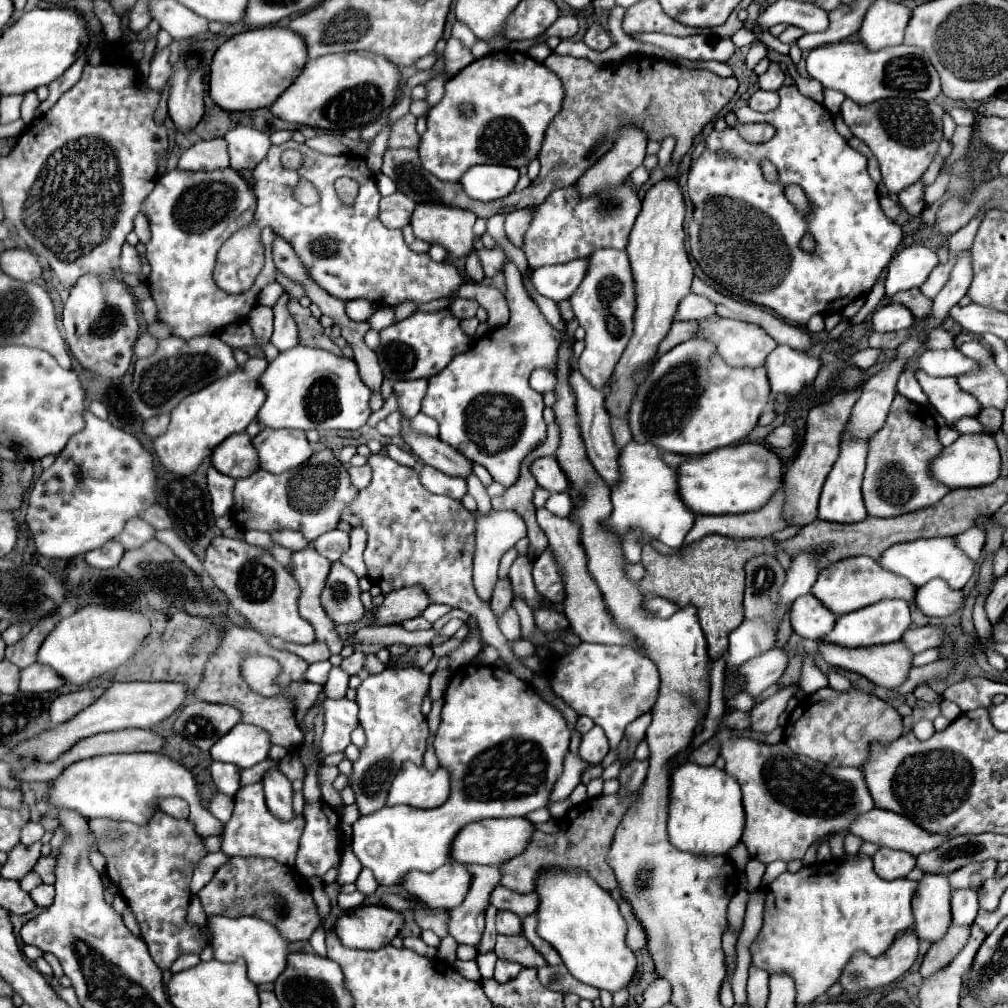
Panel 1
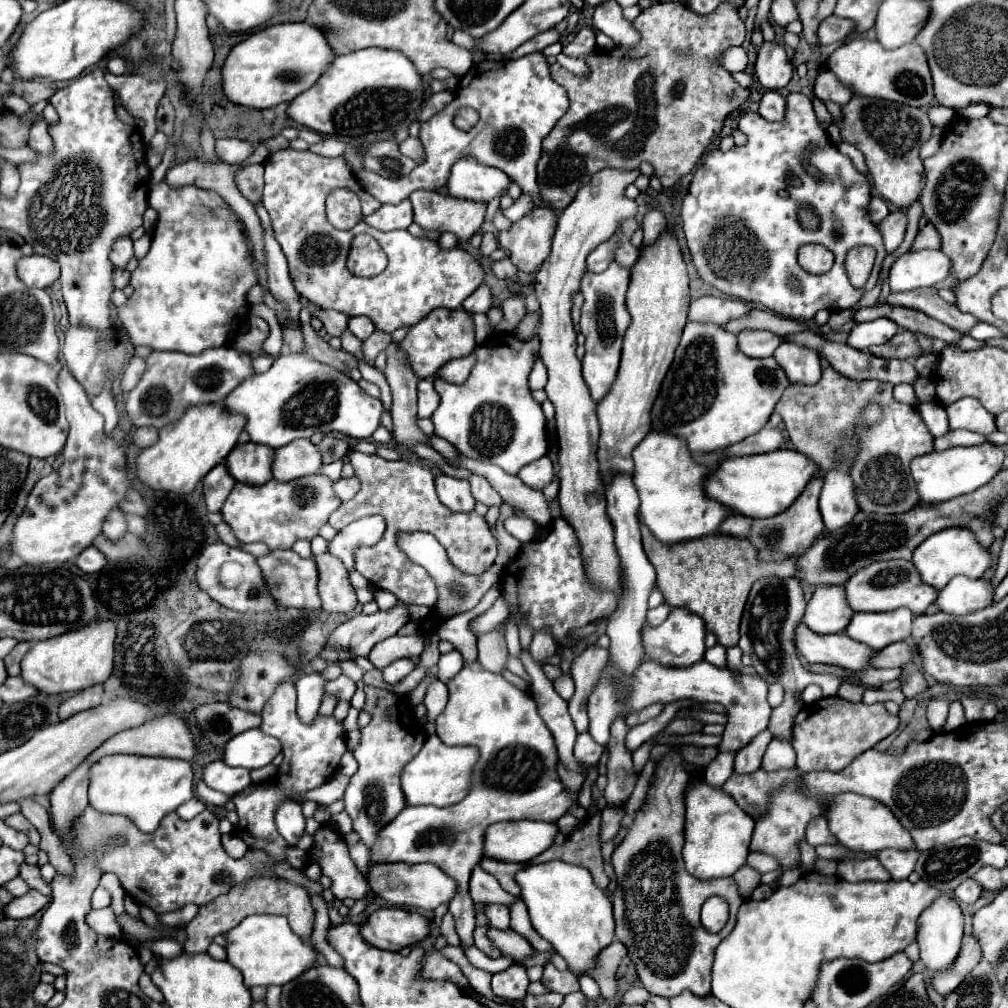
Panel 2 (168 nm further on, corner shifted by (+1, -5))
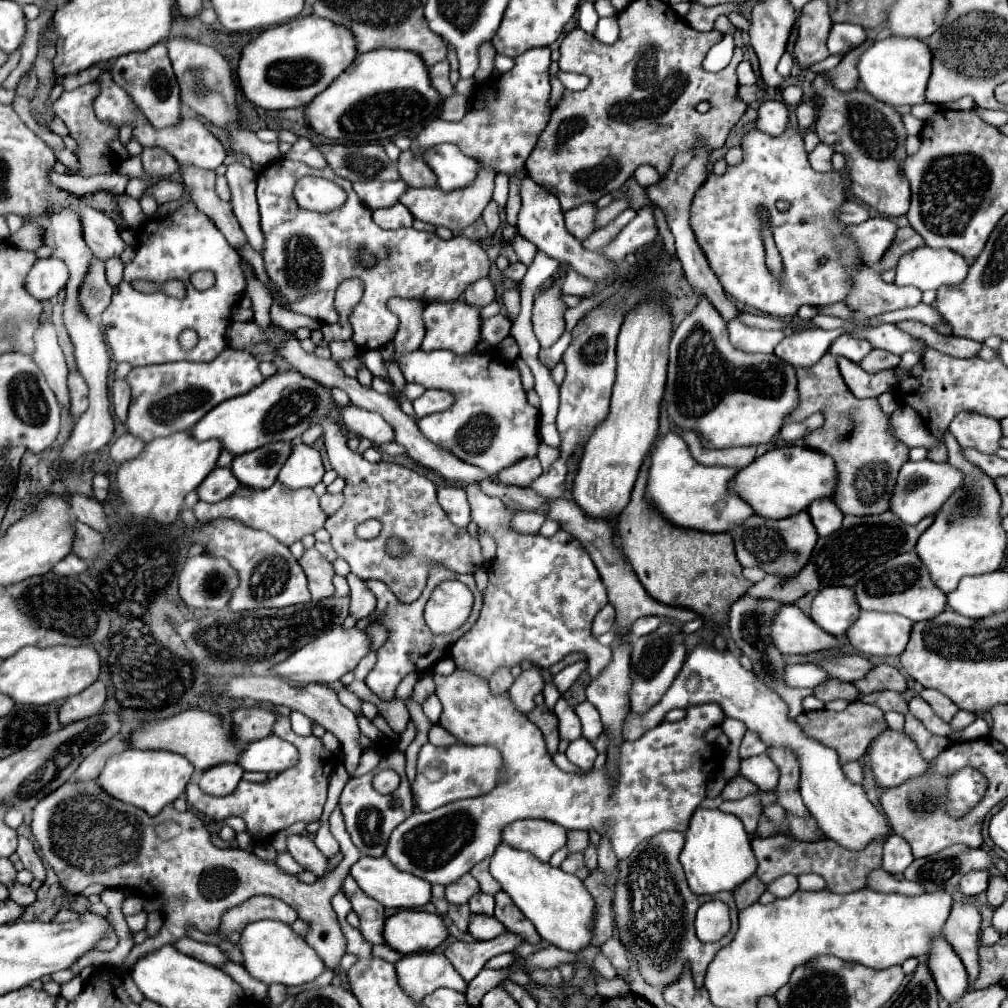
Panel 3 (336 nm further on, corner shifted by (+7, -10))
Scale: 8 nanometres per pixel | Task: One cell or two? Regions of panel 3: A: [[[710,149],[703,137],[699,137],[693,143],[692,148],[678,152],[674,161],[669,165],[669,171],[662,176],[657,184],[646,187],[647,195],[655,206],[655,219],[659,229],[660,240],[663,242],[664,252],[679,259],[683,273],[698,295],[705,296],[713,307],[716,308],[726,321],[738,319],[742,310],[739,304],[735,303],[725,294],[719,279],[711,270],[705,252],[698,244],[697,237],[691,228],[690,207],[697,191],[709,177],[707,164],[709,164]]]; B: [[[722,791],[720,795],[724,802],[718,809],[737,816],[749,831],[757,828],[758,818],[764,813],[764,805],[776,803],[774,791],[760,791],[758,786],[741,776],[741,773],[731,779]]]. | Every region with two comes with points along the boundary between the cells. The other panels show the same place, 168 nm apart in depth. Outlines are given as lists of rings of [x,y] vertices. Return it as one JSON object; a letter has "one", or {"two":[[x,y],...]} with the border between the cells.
{"A":{"two":[[655,207],[657,206],[662,212],[667,226],[672,233],[676,256]]},"B":{"two":[[760,792],[746,795],[741,799],[724,801]]}}

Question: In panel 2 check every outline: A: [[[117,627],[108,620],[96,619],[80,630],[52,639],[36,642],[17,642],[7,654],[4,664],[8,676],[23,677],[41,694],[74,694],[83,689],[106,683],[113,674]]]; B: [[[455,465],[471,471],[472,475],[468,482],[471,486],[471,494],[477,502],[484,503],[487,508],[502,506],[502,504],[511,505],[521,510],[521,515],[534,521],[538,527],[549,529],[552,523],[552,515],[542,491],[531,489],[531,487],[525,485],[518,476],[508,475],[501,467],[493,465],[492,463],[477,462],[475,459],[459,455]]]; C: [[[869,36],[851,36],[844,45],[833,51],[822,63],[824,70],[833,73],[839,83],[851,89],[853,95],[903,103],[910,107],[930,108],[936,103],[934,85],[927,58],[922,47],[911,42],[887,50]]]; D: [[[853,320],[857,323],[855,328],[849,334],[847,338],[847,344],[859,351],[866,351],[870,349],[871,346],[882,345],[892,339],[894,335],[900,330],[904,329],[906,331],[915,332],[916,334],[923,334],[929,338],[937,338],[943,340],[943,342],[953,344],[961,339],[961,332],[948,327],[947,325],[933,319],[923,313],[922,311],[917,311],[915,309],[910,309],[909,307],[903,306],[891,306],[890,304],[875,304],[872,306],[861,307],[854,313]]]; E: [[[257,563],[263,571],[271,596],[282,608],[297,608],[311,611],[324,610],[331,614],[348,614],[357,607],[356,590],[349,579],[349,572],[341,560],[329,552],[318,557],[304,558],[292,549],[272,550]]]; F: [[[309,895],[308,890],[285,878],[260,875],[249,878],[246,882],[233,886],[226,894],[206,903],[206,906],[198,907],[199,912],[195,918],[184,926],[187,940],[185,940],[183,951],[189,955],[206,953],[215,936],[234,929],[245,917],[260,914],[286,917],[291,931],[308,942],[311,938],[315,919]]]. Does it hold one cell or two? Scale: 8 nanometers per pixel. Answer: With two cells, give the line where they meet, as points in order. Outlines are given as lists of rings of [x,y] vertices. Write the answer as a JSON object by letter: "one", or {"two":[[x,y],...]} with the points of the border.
{"A":{"two":[[34,642],[20,660],[20,675]]},"B":{"two":[[472,474],[475,473],[482,476],[499,495],[502,503]]},"C":"one","D":{"two":[[857,323],[885,316],[890,318],[900,328]]},"E":{"two":[[314,557],[315,566],[318,570],[317,591],[322,609]]},"F":"one"}

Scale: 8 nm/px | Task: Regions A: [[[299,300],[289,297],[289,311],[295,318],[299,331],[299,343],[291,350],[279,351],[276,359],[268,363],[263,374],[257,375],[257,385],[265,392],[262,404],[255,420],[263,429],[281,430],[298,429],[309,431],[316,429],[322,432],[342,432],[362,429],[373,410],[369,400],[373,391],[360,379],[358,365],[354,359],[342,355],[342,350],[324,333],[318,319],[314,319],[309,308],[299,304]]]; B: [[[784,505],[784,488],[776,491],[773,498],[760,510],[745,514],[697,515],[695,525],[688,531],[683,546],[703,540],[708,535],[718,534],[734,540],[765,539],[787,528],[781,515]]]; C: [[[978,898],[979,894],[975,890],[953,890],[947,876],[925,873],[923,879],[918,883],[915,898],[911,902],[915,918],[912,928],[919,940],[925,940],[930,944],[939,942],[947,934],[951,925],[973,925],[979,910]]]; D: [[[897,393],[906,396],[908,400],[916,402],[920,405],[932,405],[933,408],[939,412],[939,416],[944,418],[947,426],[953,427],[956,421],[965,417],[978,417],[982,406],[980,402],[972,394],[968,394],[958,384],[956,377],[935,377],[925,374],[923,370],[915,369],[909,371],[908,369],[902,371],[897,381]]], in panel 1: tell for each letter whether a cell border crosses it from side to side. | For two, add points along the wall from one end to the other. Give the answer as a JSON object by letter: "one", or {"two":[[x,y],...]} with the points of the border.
{"A":{"two":[[298,343],[320,348],[341,355]]},"B":"one","C":{"two":[[953,890],[950,897],[951,921],[953,924]]},"D":{"two":[[913,371],[915,380],[926,395],[929,404]]}}

